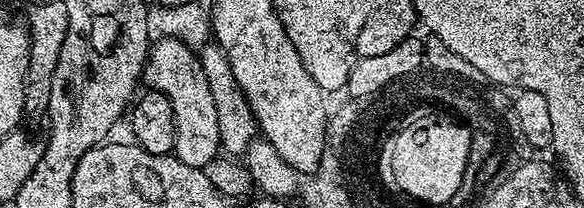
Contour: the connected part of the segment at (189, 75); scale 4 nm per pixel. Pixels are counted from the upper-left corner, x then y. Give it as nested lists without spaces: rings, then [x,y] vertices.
[[[157,39],[151,44],[144,64],[143,82],[154,91],[161,91],[174,109],[176,122],[175,158],[191,167],[204,168],[211,159],[217,158],[220,146],[218,109],[214,109],[214,97],[202,73],[199,54],[187,47],[181,39]]]

